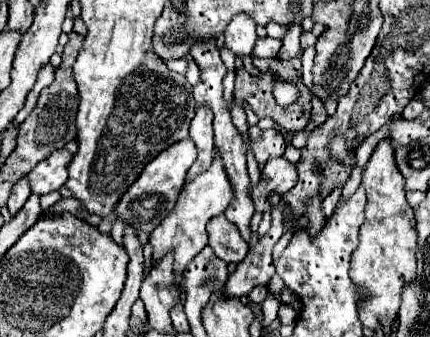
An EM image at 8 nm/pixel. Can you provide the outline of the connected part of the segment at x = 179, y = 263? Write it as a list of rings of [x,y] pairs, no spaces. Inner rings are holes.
[[[215,148],[215,152],[217,152],[217,156],[215,156],[211,168],[207,168],[207,172],[203,172],[201,176],[195,176],[195,180],[191,180],[191,184],[185,184],[175,208],[167,214],[167,218],[163,218],[163,222],[151,232],[151,238],[149,238],[149,242],[153,246],[153,262],[163,258],[169,250],[175,250],[173,270],[181,272],[181,274],[183,274],[185,266],[195,258],[195,254],[199,254],[201,248],[207,246],[205,224],[213,216],[225,212],[225,208],[231,204],[231,198],[235,198],[235,190],[231,188],[229,176],[223,168],[223,158],[219,156],[219,148]]]

